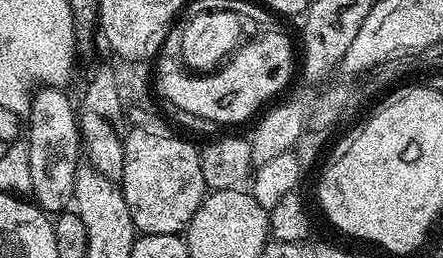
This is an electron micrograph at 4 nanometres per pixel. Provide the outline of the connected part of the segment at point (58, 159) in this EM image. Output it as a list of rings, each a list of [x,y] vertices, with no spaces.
[[[39,86],[31,95],[31,110],[25,115],[29,172],[33,175],[30,197],[44,212],[66,211],[75,197],[75,171],[81,165],[81,137],[77,106],[67,92],[58,86]]]

